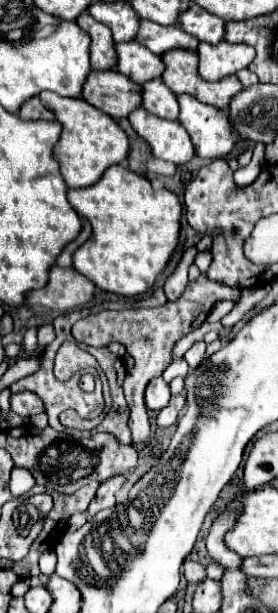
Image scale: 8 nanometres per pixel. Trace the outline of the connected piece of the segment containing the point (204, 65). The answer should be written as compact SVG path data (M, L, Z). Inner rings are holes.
M220 41L218 45L200 43L198 45L198 75L206 81L220 81L226 75L232 75L250 65L254 59L254 49L248 45L236 45Z

